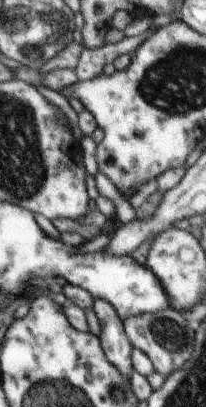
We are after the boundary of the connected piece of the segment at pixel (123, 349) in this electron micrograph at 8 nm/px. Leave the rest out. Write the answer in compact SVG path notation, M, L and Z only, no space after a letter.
M94 298L93 310L100 322L99 339L106 359L120 371L120 375L130 377L134 371L130 359L133 346L126 336L122 319L104 299Z

